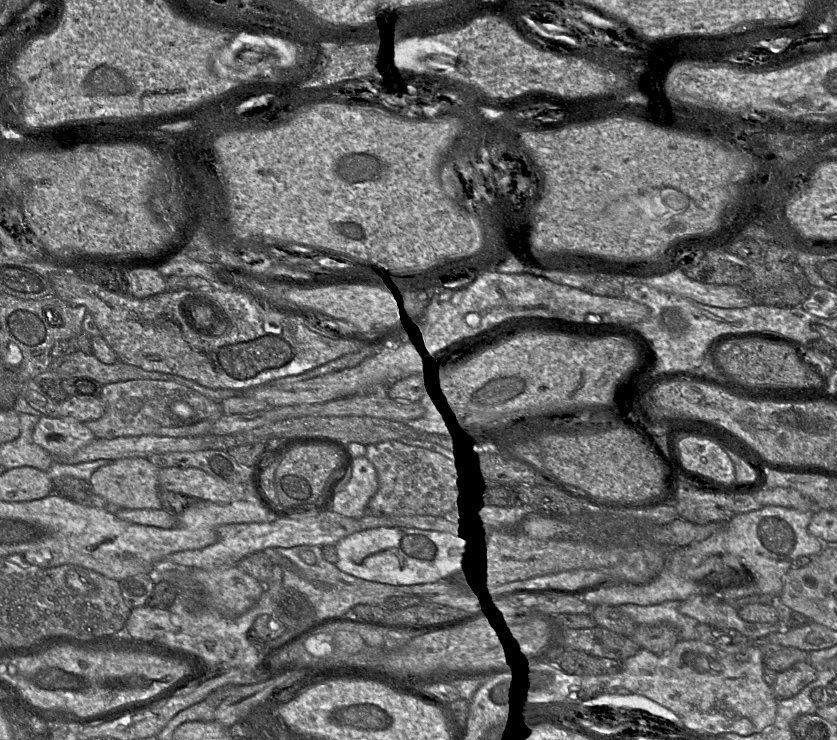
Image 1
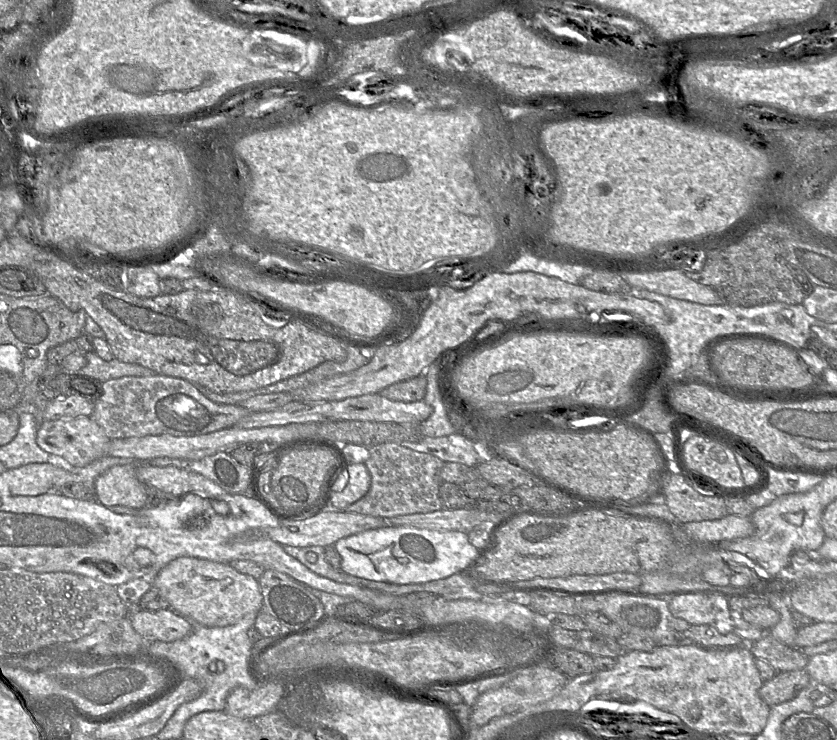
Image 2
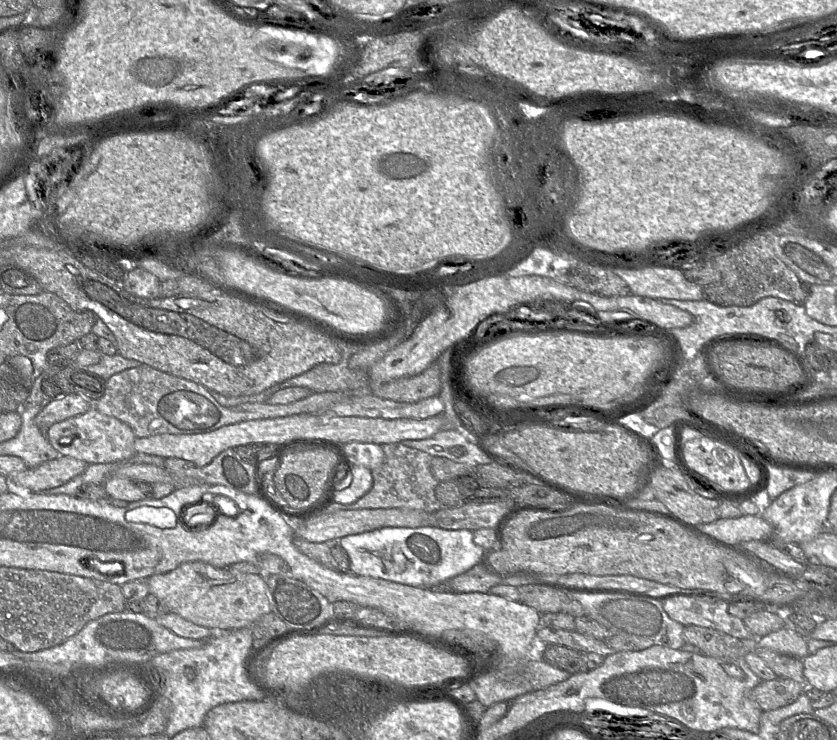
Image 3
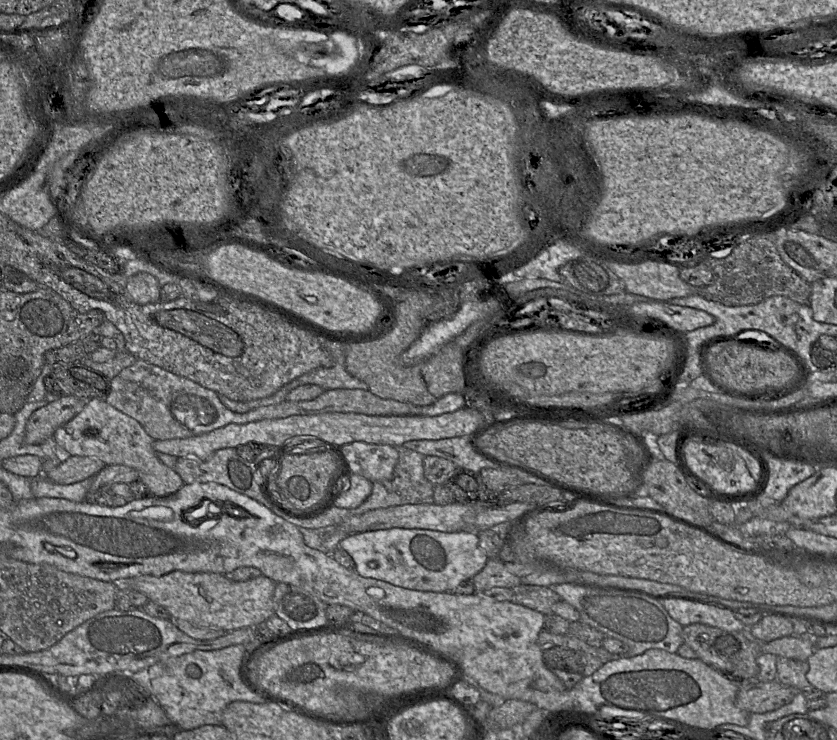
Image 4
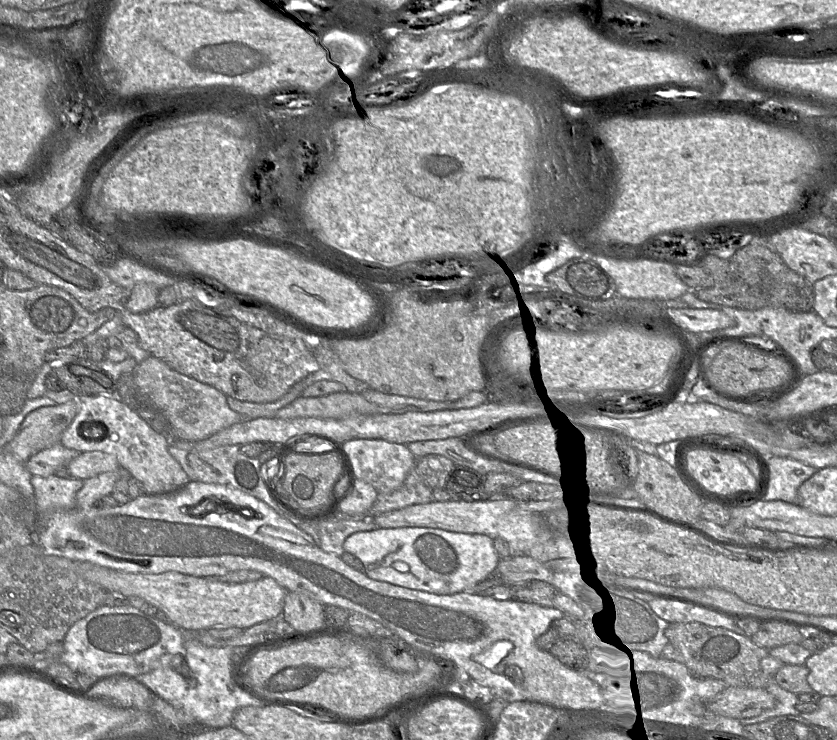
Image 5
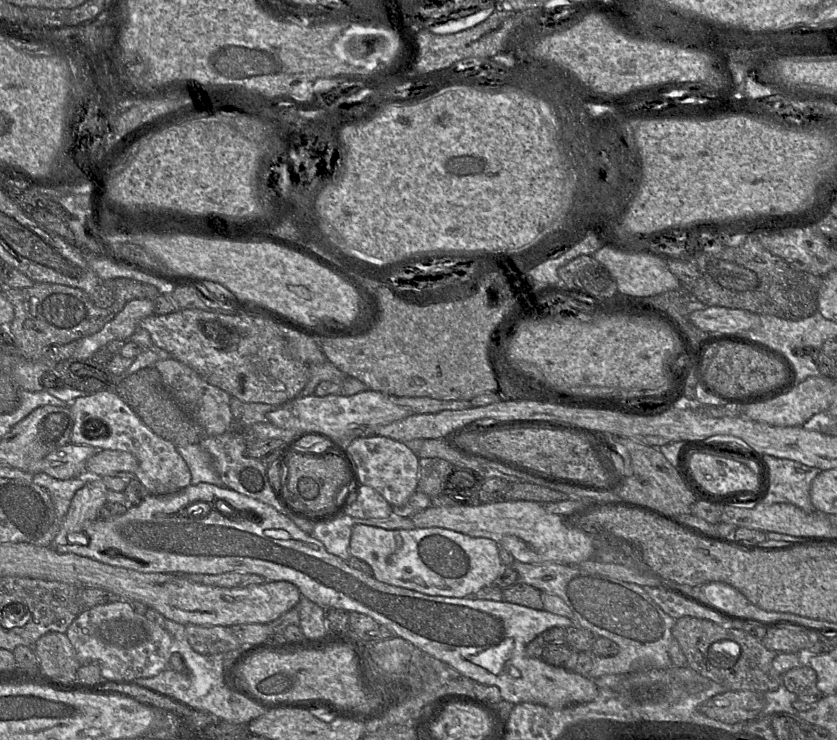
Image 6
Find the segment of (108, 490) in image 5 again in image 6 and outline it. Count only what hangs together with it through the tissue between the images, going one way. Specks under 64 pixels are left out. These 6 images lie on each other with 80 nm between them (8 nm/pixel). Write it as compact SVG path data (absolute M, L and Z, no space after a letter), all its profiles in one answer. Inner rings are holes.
M91 476L79 489L71 501L70 507L60 525L52 546L68 544L68 535L83 532L85 527L98 519L98 513L107 502L107 488L100 476Z

